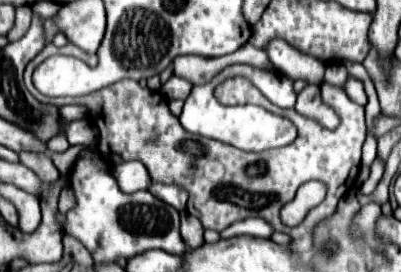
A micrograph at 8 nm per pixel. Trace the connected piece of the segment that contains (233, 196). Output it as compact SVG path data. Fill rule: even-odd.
M48 44L26 66L24 82L30 94L36 100L54 104L54 106L86 104L90 110L90 120L94 120L94 124L100 130L98 152L102 154L102 158L108 164L116 164L118 160L140 160L148 168L150 178L154 182L166 182L166 184L176 182L184 186L190 194L188 212L194 214L206 230L222 232L238 220L260 216L268 220L278 232L290 234L294 238L290 248L298 254L304 254L314 246L314 228L336 212L338 200L342 196L340 188L346 184L348 176L350 176L350 184L354 184L360 172L360 154L362 154L362 144L366 140L366 118L364 118L364 106L352 102L348 94L342 90L348 80L348 72L342 64L328 64L322 80L324 104L338 114L340 118L338 128L328 130L318 120L298 114L296 110L282 110L278 106L272 106L274 114L288 118L298 128L298 138L292 144L276 150L242 152L230 144L210 140L198 134L188 134L180 126L178 118L170 112L166 98L160 92L140 86L140 82L136 80L120 80L112 86L100 88L80 98L48 98L44 94L38 94L38 90L32 84L34 66L38 66L40 62L44 62L54 54L74 56L84 60L88 66L96 66L96 54L86 54L74 44L66 44L62 48ZM332 86L338 86L338 88L332 88ZM308 180L320 180L326 184L328 192L324 202L312 208L300 226L294 226L294 228L284 226L280 220L282 206L288 204L296 196L296 190Z

